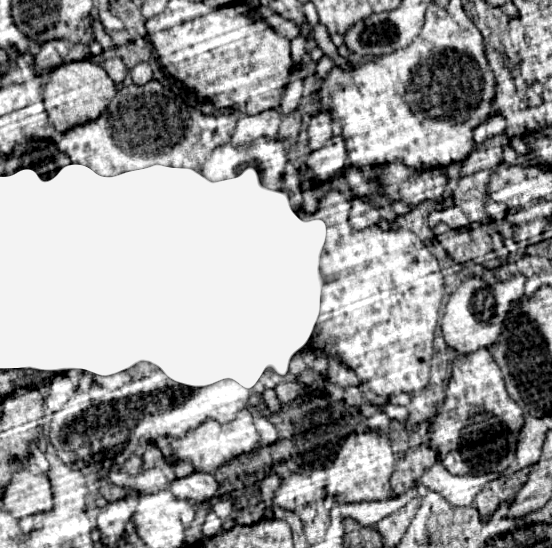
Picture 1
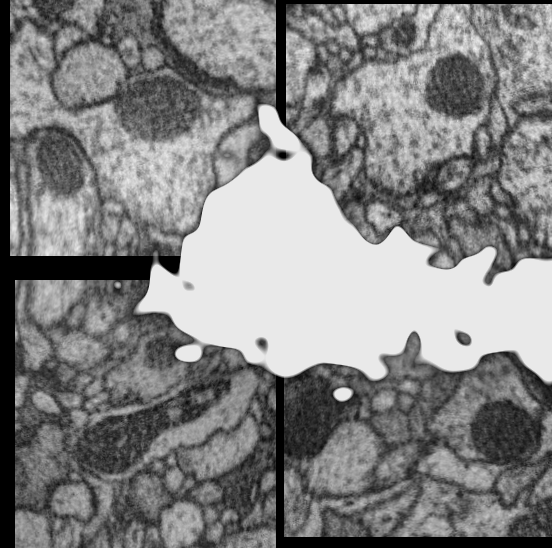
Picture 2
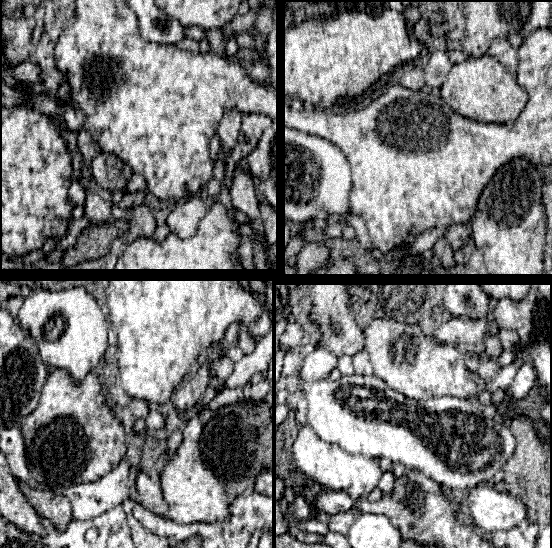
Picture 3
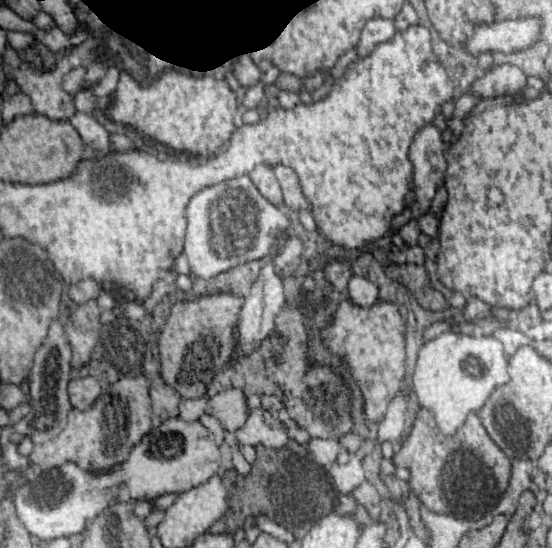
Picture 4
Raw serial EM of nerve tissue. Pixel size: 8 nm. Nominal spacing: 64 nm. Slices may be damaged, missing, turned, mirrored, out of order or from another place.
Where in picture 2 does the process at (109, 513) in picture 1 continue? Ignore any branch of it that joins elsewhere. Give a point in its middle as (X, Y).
(135, 533)

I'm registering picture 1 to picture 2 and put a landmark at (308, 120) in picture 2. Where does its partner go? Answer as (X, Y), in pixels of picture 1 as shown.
(286, 116)

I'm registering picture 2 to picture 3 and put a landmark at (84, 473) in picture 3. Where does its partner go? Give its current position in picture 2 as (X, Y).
(480, 452)

